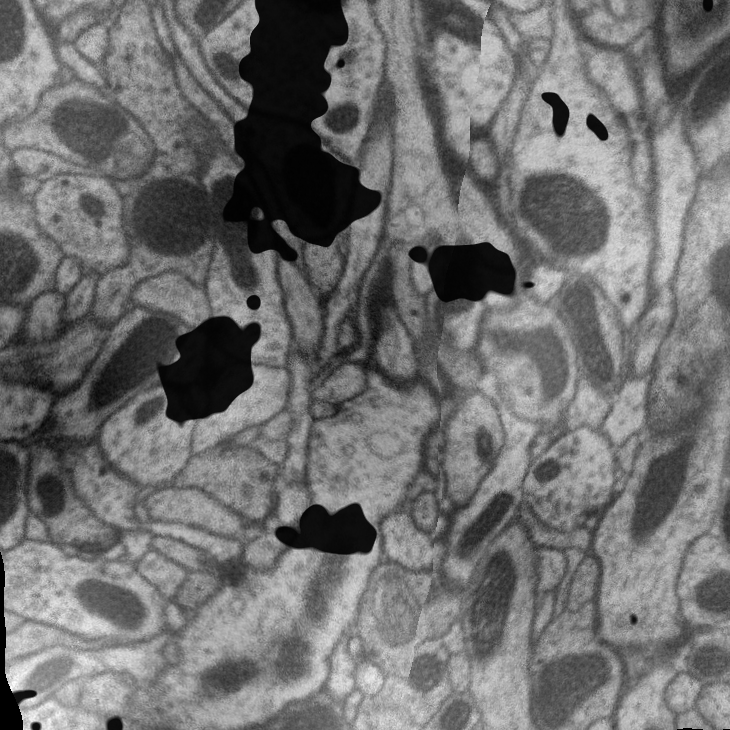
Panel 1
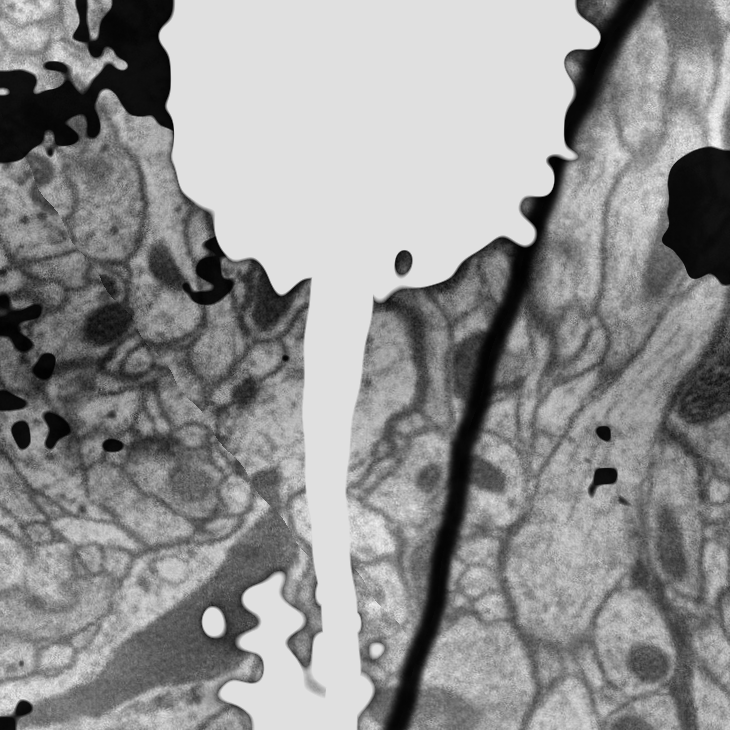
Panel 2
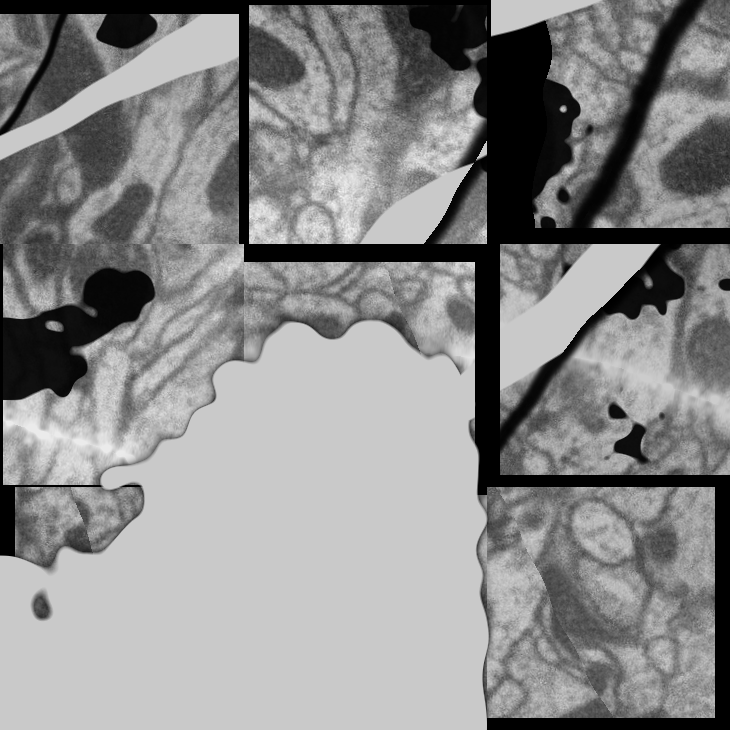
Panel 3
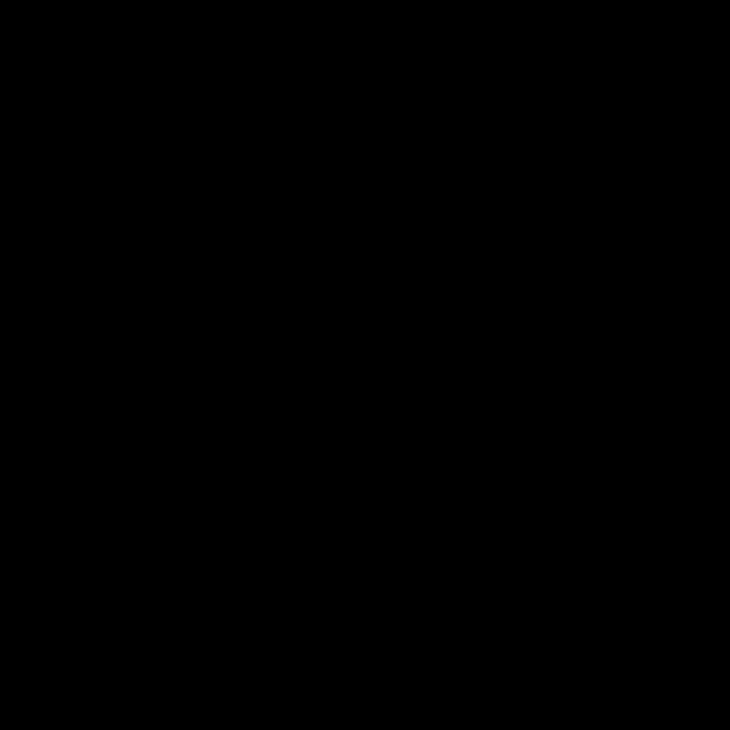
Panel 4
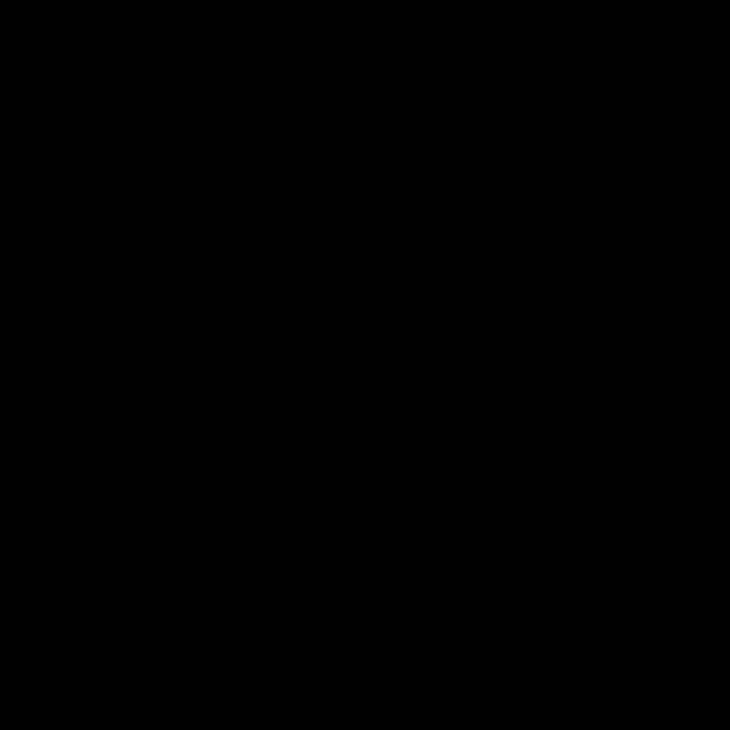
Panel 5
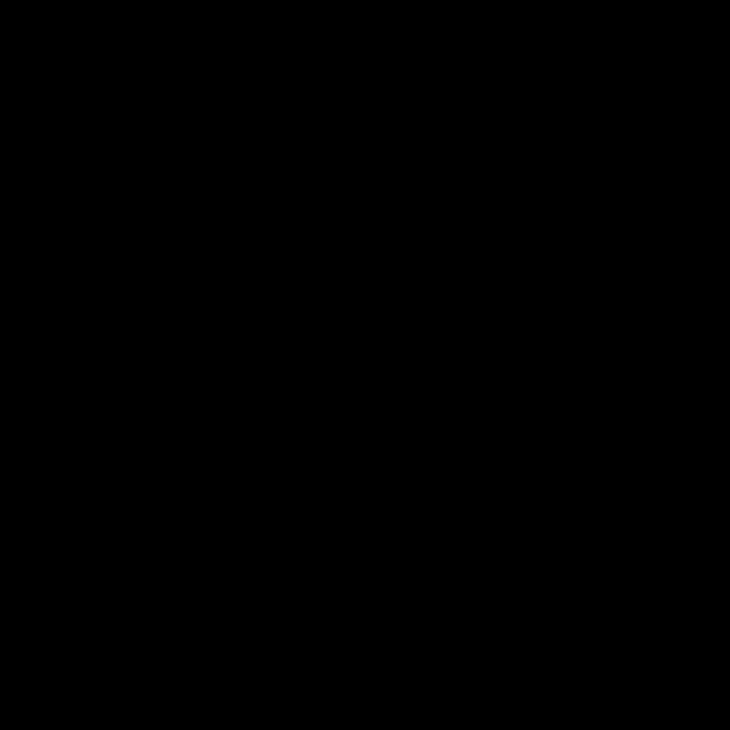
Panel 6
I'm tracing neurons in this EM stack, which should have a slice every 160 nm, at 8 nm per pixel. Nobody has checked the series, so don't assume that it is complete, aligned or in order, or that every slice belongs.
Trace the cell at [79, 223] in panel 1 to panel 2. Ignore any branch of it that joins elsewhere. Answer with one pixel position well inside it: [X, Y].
[35, 207]

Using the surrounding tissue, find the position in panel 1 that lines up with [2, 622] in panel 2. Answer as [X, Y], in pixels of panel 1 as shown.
[54, 637]

